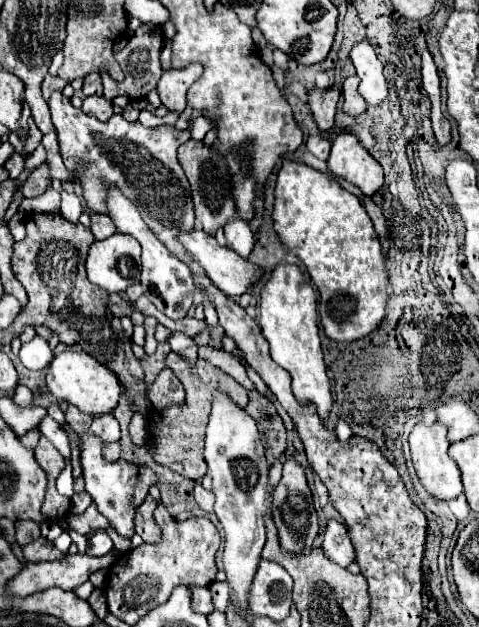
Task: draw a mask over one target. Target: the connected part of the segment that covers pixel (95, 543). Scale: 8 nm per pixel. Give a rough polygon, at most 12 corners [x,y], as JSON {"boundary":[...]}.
{"boundary":[[97,530],[89,536],[89,556],[105,556],[113,542],[107,532]]}

